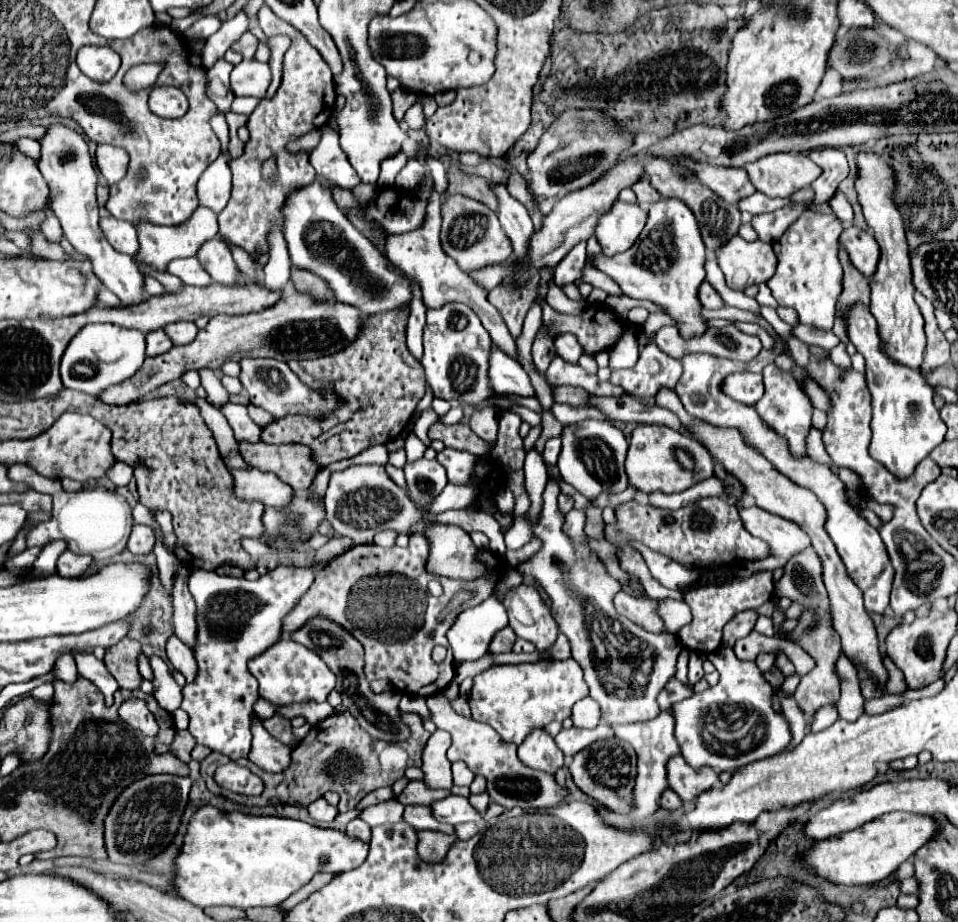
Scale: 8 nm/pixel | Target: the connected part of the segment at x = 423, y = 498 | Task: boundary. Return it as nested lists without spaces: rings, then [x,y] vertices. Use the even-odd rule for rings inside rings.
[[[420,458],[412,464],[404,466],[406,472],[406,492],[408,498],[426,512],[426,506],[444,490],[448,484],[446,470],[442,470],[442,464],[436,460]]]

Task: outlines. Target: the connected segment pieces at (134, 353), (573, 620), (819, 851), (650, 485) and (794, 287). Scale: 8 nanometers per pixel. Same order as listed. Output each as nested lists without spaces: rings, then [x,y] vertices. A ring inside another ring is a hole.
[[[86,324],[66,348],[62,356],[62,382],[66,388],[86,392],[90,396],[98,396],[112,384],[120,384],[132,378],[142,362],[144,362],[144,332],[140,330],[126,330],[116,324]]]
[[[550,480],[544,490],[542,522],[538,522],[538,530],[530,530],[526,522],[514,522],[510,534],[504,535],[506,547],[510,550],[522,548],[530,534],[538,534],[538,538],[542,538],[540,554],[534,554],[534,558],[518,566],[518,570],[524,576],[532,576],[552,598],[552,616],[560,632],[564,632],[570,640],[572,658],[584,670],[590,696],[602,708],[602,720],[606,724],[632,724],[654,720],[660,714],[656,696],[662,686],[676,674],[676,658],[683,649],[682,643],[678,642],[675,634],[648,632],[628,618],[616,614],[612,600],[614,594],[622,588],[612,576],[608,576],[598,556],[594,556],[594,552],[590,550],[588,542],[576,546],[562,532],[564,516],[558,514],[558,494],[558,484]],[[640,662],[652,664],[648,666],[650,670],[646,676],[640,668]]]
[[[884,814],[874,822],[866,822],[866,826],[860,826],[858,830],[850,830],[850,834],[842,834],[842,838],[818,840],[802,854],[802,858],[810,866],[814,866],[818,876],[824,876],[834,884],[846,884],[846,886],[870,884],[870,882],[880,882],[888,878],[892,872],[896,872],[896,868],[904,860],[914,856],[914,852],[922,848],[926,842],[930,842],[938,832],[940,824],[930,816]]]
[[[638,426],[632,432],[626,456],[626,474],[630,478],[630,484],[646,494],[656,490],[662,490],[666,494],[682,492],[696,482],[710,478],[712,470],[712,456],[698,440],[682,436],[666,426]]]
[[[806,210],[786,234],[774,242],[774,252],[778,258],[776,272],[768,280],[768,288],[780,306],[794,308],[800,316],[800,324],[832,330],[834,306],[842,292],[844,270],[838,260],[838,236],[842,224],[834,214],[818,214]]]

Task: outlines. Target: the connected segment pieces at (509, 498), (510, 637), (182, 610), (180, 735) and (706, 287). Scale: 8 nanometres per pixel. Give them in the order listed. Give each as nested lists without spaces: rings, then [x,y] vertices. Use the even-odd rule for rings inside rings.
[[[501,489],[498,490],[494,498],[498,509],[502,513],[511,513],[514,507],[514,496],[508,489],[505,489],[505,491],[502,491],[501,493],[500,490]]]
[[[506,626],[506,628],[502,628],[502,630],[498,630],[498,632],[494,634],[488,650],[490,650],[490,652],[510,652],[512,646],[514,646],[514,642],[516,642],[516,634],[514,634],[514,630],[510,630],[510,628]]]
[[[178,562],[178,576],[176,576],[176,584],[172,590],[172,604],[174,604],[172,624],[174,624],[174,634],[178,634],[178,638],[186,646],[194,648],[196,634],[198,634],[196,604],[194,604],[192,594],[186,590],[186,574],[190,574],[190,568]]]
[[[178,730],[174,742],[172,742],[172,746],[168,750],[174,752],[182,762],[190,762],[192,760],[190,758],[190,752],[192,752],[194,746],[196,746],[196,742],[194,742],[192,734],[188,730]]]
[[[702,282],[702,286],[698,288],[698,300],[700,300],[702,308],[708,308],[708,310],[716,310],[716,308],[724,306],[722,298],[718,296],[718,292],[708,282]]]

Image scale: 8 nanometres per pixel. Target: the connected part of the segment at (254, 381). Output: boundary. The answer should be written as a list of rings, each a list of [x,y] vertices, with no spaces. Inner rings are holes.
[[[242,358],[240,368],[242,368],[240,382],[246,388],[250,402],[254,406],[264,408],[266,412],[270,412],[276,418],[282,418],[286,414],[296,414],[296,412],[320,416],[320,414],[330,414],[332,410],[342,406],[342,400],[332,390],[314,392],[306,384],[302,384],[300,378],[290,370],[290,366],[286,362],[280,362],[274,358]]]

